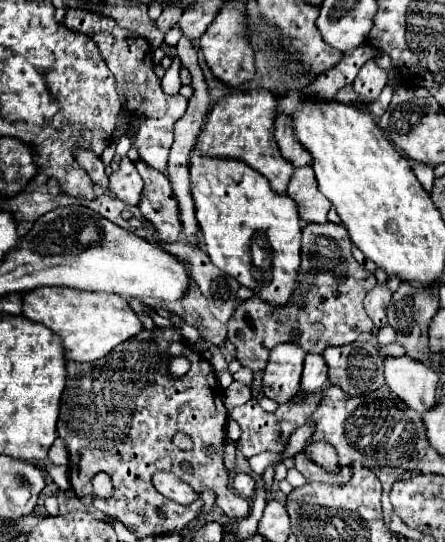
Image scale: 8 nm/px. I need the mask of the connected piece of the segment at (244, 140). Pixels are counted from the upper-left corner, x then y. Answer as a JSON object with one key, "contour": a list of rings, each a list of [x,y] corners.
{"contour":[[[251,90],[251,92],[231,92],[223,96],[213,110],[207,114],[207,120],[197,136],[195,152],[201,156],[213,158],[233,158],[241,160],[247,166],[253,166],[259,174],[263,174],[271,190],[277,194],[285,194],[293,168],[287,160],[283,160],[275,140],[273,140],[273,120],[275,120],[275,96],[267,90]]]}

